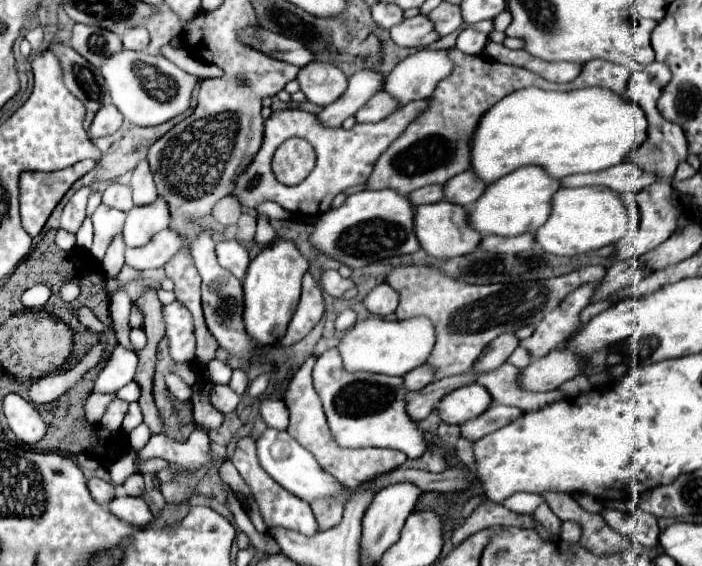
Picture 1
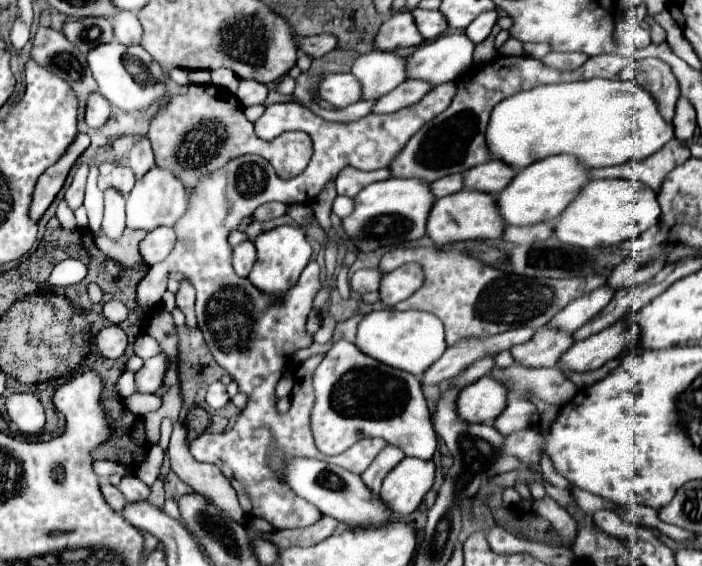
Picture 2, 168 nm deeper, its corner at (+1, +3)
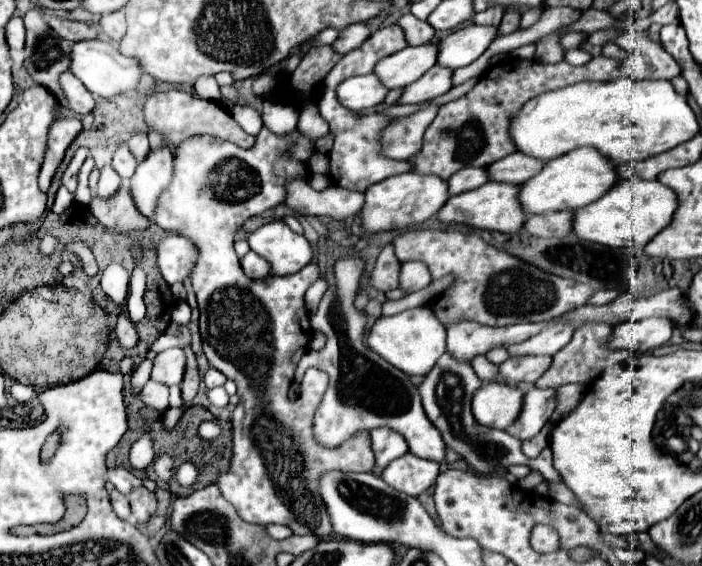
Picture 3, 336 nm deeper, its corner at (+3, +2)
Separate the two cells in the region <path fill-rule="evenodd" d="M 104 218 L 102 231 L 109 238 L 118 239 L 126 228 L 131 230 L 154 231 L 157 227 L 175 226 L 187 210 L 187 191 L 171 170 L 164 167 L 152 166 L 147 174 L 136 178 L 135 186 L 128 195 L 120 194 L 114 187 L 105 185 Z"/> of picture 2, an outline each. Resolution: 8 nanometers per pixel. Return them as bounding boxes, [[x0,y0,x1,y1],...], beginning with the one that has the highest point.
[[126,166,187,231],[102,185,126,239]]

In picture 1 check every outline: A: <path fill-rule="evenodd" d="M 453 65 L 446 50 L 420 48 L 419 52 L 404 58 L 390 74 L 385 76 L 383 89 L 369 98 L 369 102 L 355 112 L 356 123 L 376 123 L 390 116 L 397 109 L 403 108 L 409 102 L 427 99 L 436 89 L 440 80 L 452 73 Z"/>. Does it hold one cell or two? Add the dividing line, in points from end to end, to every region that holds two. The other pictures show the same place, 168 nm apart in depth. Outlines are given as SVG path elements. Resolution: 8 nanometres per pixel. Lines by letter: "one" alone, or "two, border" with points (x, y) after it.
A: two, border (383, 88), (395, 100), (397, 108)

